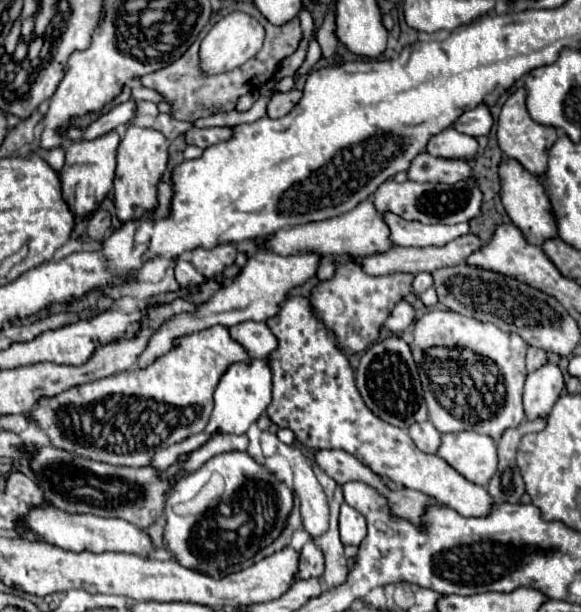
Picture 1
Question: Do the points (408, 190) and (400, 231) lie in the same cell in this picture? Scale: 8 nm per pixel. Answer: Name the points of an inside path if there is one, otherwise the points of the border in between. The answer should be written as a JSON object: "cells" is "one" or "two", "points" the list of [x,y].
{"cells":"two","points":[[382,216],[386,216],[387,213],[394,213],[396,216],[401,217],[401,219],[418,221],[424,224],[456,225],[462,222],[470,222]]}

